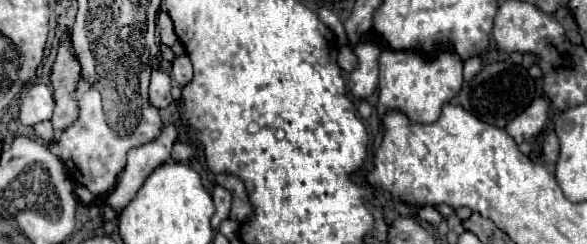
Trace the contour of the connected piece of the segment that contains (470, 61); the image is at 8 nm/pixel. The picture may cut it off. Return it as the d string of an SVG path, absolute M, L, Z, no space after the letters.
M471 56L471 58L467 58L467 60L465 60L465 68L463 68L465 78L469 80L469 78L473 78L475 74L479 74L479 70L482 69L482 64L482 59L479 56Z

